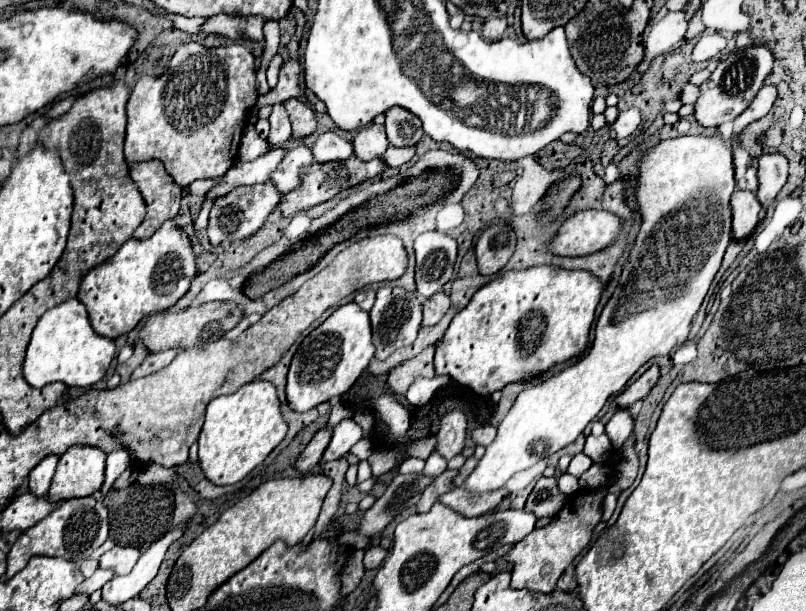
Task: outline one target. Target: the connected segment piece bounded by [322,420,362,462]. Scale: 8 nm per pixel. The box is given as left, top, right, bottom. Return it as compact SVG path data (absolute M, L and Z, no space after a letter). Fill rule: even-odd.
M342 420L332 428L332 440L324 450L322 460L330 462L342 458L360 438L362 438L362 428L354 420Z

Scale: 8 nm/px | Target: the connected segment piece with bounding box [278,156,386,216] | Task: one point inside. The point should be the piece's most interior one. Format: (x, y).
(323, 181)

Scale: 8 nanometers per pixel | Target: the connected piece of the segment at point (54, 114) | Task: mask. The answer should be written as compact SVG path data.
M71 96L54 103L54 106L45 114L47 118L55 119L66 113L73 105L76 97Z

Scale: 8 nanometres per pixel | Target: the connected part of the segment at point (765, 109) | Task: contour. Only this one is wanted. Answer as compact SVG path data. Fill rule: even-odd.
M766 82L766 84L760 88L760 92L756 94L756 100L750 104L750 108L734 120L734 132L742 132L750 122L754 122L754 120L766 116L766 114L770 112L770 108L774 106L776 94L778 94L778 92L776 92L776 86L770 84L770 82Z

